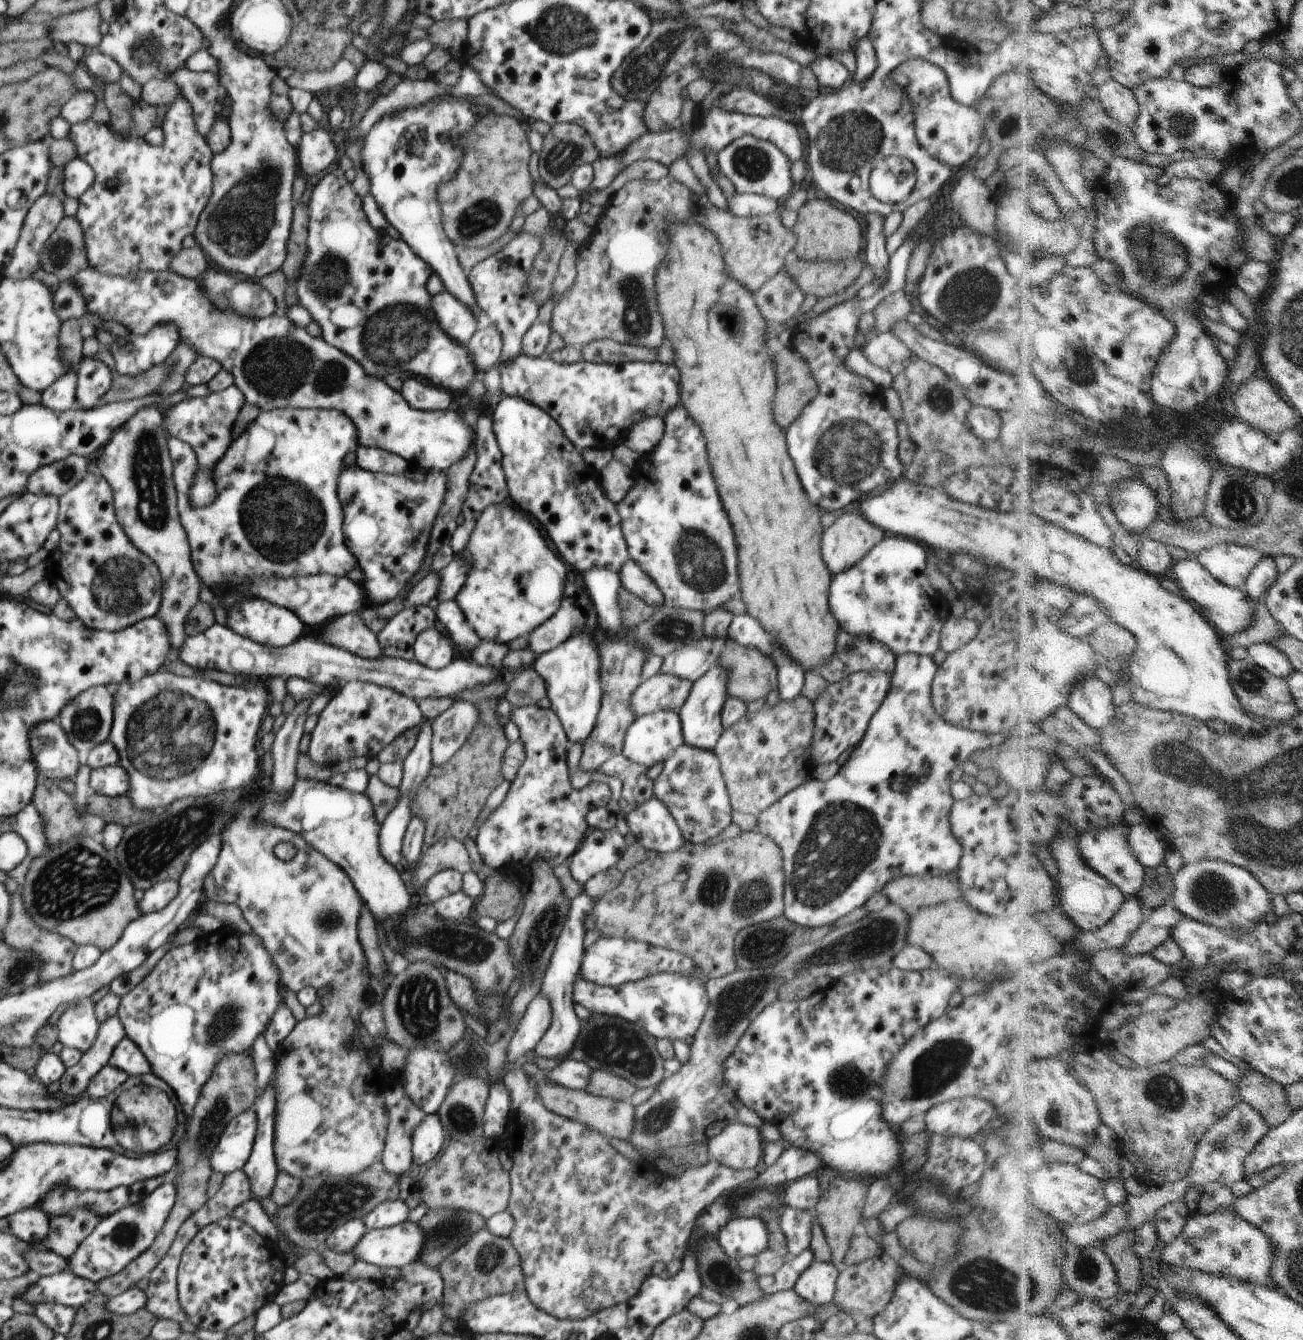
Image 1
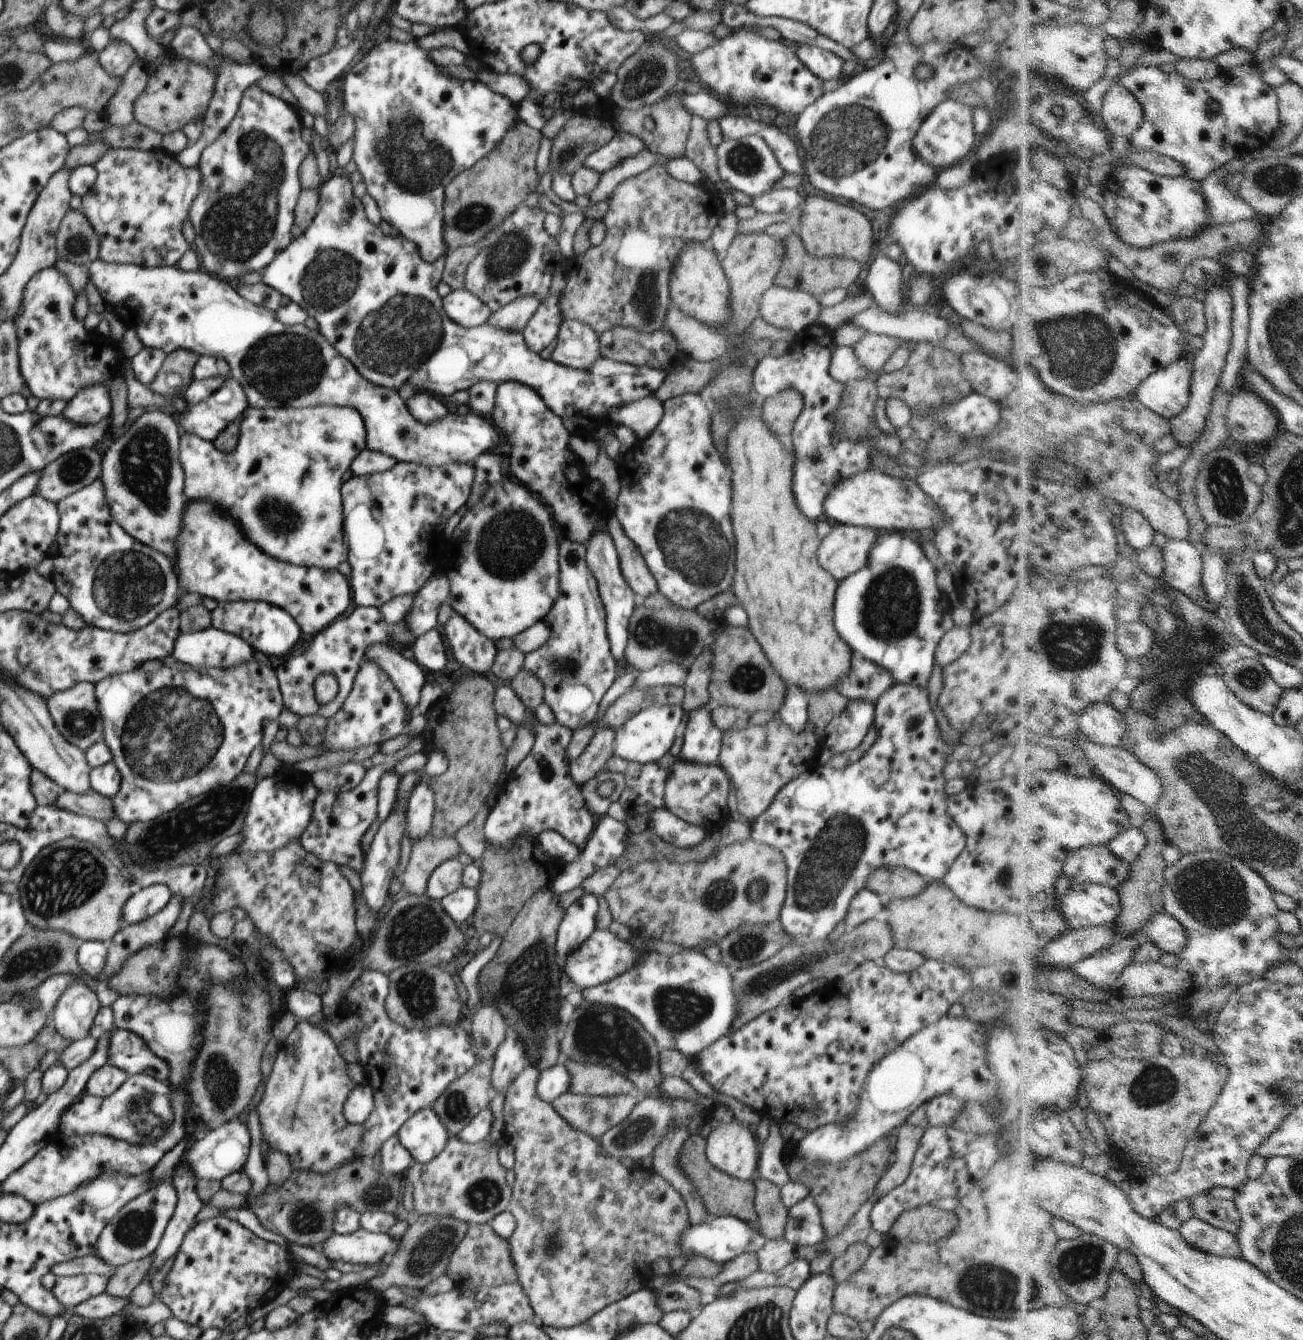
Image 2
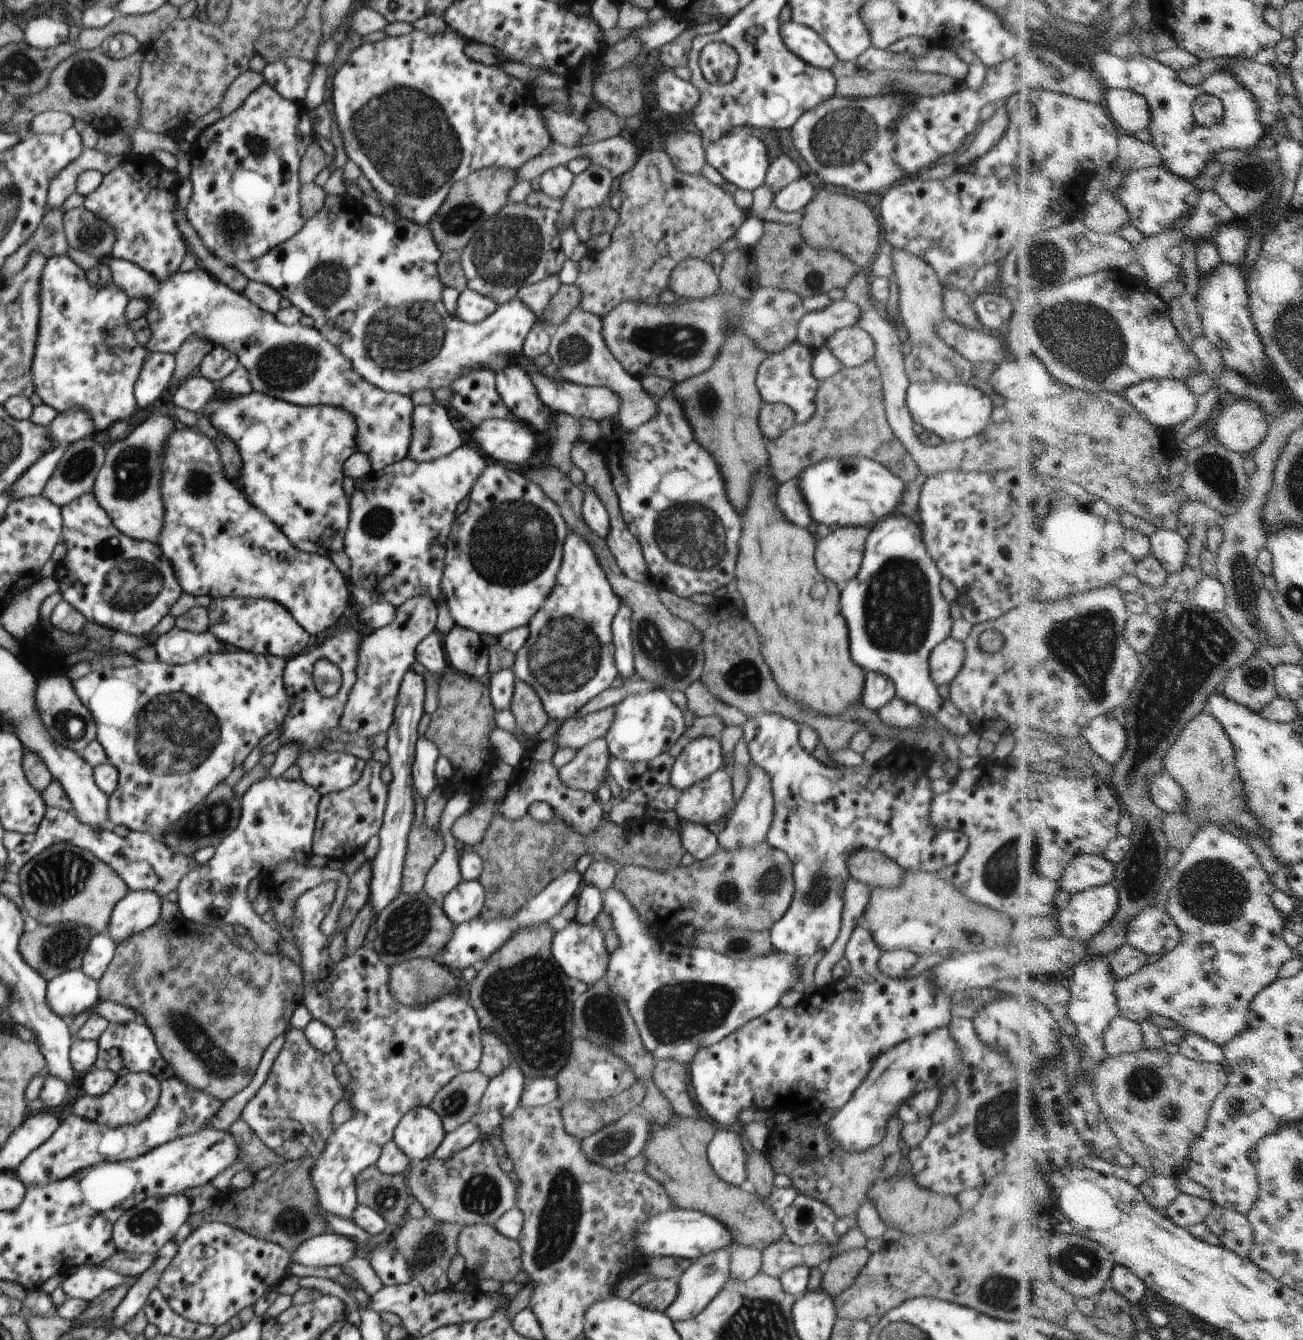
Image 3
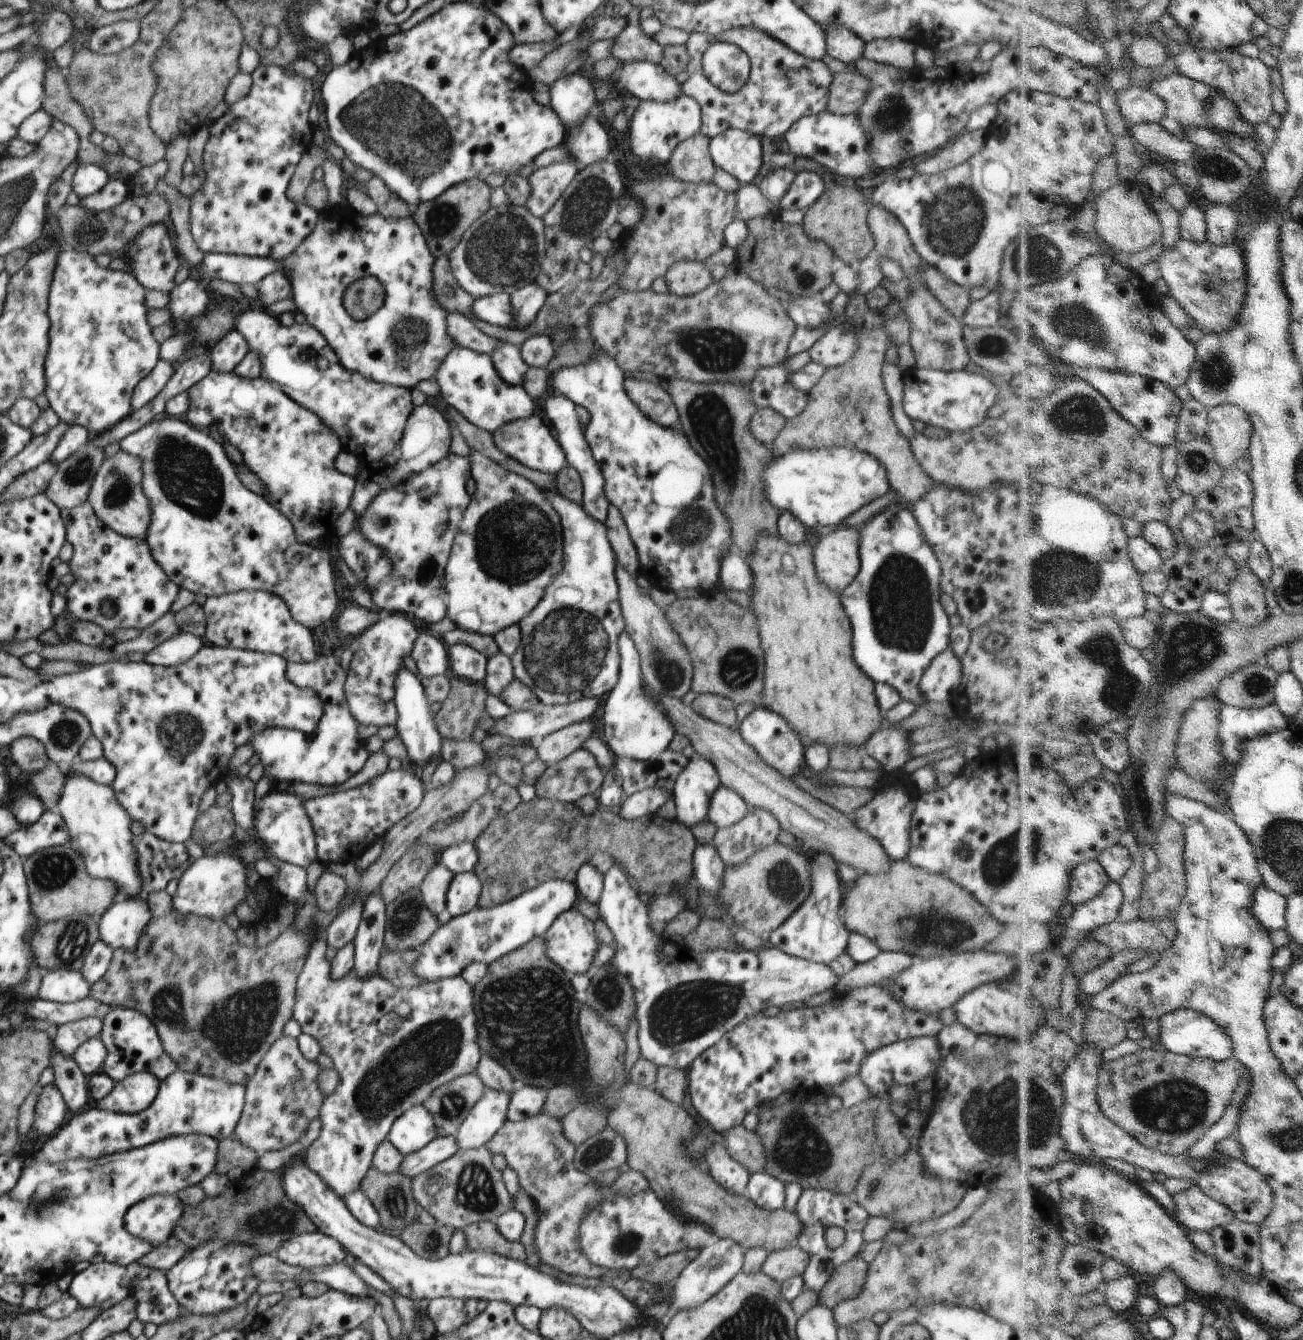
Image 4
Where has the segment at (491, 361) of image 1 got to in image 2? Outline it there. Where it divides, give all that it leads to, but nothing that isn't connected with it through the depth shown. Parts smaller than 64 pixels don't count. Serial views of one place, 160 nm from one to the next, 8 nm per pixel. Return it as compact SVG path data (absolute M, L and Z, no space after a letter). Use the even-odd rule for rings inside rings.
M533 296L518 297L510 304L493 312L487 324L493 325L496 329L520 333L540 303L540 300Z

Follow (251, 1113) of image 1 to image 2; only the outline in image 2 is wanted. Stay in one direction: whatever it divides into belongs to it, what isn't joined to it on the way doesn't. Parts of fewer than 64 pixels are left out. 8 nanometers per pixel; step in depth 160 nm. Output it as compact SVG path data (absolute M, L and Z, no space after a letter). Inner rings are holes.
M232 1119L214 1130L201 1134L190 1149L186 1148L178 1167L188 1167L197 1180L221 1181L225 1176L243 1168L249 1157L250 1148L251 1136L247 1123L240 1119Z

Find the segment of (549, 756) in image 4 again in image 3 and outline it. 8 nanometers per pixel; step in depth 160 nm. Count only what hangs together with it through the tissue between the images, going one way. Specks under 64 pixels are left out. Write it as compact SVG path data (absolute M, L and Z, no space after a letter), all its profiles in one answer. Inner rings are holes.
M609 706L587 715L574 716L561 722L561 727L554 735L559 749L570 747L579 751L586 744L599 738L605 738L613 725L615 708Z

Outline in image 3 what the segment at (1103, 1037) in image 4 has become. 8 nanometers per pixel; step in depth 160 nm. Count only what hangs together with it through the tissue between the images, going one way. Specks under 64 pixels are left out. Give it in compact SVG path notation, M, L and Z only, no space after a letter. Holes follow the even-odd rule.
M1118 1015L1105 1034L1107 1057L1139 1053L1148 1048L1143 1022Z

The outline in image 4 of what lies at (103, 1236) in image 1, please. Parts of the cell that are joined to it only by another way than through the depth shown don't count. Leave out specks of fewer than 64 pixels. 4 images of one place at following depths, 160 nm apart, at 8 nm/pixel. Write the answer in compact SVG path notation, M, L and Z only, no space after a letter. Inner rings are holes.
M154 1195L132 1205L125 1214L124 1228L136 1239L148 1241L153 1247L166 1244L176 1223L183 1215L183 1202L177 1195Z

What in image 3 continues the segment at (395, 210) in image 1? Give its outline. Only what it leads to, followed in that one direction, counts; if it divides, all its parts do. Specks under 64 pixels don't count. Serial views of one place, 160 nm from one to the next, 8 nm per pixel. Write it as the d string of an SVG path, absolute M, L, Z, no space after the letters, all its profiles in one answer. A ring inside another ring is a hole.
M450 28L445 33L435 33L434 35L429 35L428 33L423 33L421 30L414 29L412 32L409 32L408 34L401 34L397 37L387 37L384 40L377 41L375 43L363 43L350 55L350 59L346 62L346 64L344 64L342 68L338 70L338 73L334 78L332 86L332 102L334 102L334 112L336 115L336 120L334 122L338 130L342 133L344 150L346 151L348 158L356 162L356 164L358 164L361 172L364 174L364 176L366 176L366 178L368 178L370 184L374 187L374 190L377 192L379 198L382 199L386 205L391 205L392 207L394 207L395 210L399 213L399 216L403 219L414 221L417 225L420 225L424 228L428 228L430 221L433 220L434 216L436 216L436 213L438 212L438 209L441 208L442 203L444 202L444 200L446 200L450 187L456 181L468 178L468 176L470 176L470 173L479 171L481 168L506 167L510 170L519 169L530 159L534 158L535 156L538 156L538 154L544 151L546 147L549 147L550 143L554 142L551 140L550 133L548 132L545 122L541 117L541 110L540 108L538 108L538 104L534 100L533 91L527 85L527 83L523 82L522 80L515 79L514 77L507 76L502 70L499 69L499 65L483 65L474 62L473 60L470 60L466 56L466 54L464 54L464 45L466 43L468 43L468 41L466 41L454 29Z

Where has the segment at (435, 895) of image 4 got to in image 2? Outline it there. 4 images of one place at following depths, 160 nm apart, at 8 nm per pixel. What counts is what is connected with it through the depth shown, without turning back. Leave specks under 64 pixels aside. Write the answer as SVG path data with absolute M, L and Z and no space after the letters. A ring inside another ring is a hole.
M458 857L439 864L429 876L426 894L441 901L447 894L458 890L463 884L464 867Z

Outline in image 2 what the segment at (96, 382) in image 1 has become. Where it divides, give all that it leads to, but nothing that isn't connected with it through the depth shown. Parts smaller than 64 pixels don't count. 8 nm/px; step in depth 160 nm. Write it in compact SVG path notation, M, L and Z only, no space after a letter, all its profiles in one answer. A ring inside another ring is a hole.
M102 383L80 388L63 410L68 420L81 425L93 425L110 416L110 391Z

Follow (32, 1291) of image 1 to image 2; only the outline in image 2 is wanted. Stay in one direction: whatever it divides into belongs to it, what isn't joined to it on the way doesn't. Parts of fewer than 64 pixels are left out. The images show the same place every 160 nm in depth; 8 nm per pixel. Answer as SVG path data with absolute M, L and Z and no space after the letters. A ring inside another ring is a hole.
M97 1274L89 1275L72 1275L67 1277L57 1277L54 1286L51 1288L52 1294L56 1297L56 1300L72 1313L75 1306L78 1306L82 1301L88 1300L90 1297L95 1297L96 1295L105 1292L105 1288L108 1282L108 1278L104 1275L100 1276Z

